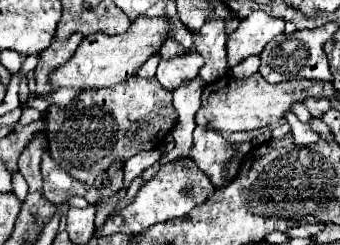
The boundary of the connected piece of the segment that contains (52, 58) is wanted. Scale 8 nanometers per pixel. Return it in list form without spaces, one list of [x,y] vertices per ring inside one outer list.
[[[74,34],[74,36],[70,36],[64,42],[54,40],[44,52],[40,52],[40,60],[38,60],[38,66],[34,70],[36,96],[42,96],[42,98],[50,96],[50,90],[52,90],[52,86],[50,86],[50,74],[56,68],[60,68],[62,64],[66,64],[74,56],[74,52],[76,52],[76,48],[78,48],[80,42],[82,42],[82,36]]]

